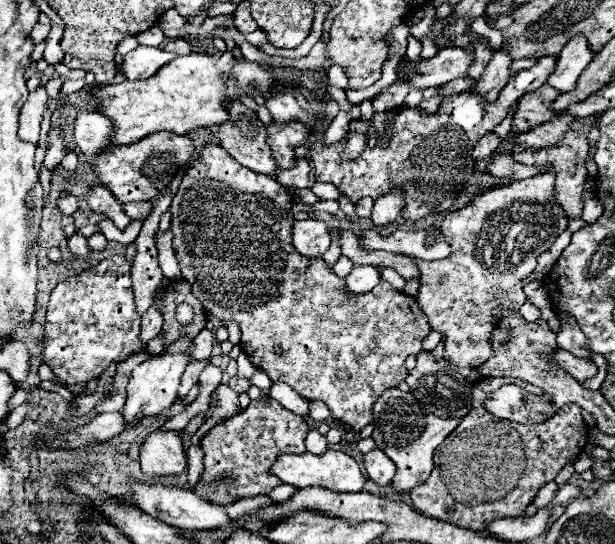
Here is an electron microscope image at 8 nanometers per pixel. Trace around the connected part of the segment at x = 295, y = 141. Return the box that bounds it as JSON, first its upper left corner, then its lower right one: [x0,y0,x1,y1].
[268,122,308,168]

